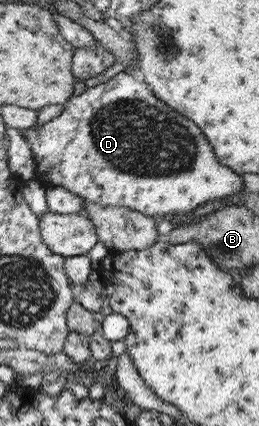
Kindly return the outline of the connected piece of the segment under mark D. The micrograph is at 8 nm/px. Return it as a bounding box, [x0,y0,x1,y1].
[19,71,243,219]

